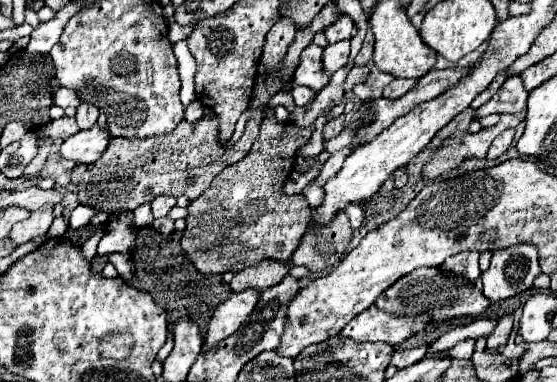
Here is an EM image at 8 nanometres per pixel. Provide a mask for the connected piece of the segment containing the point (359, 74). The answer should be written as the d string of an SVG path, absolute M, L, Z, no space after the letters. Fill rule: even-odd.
M362 66L362 68L352 68L350 72L348 72L348 76L346 76L346 82L344 82L344 90L348 92L354 84L358 84L358 82L364 82L366 80L366 76L368 76L368 66Z

